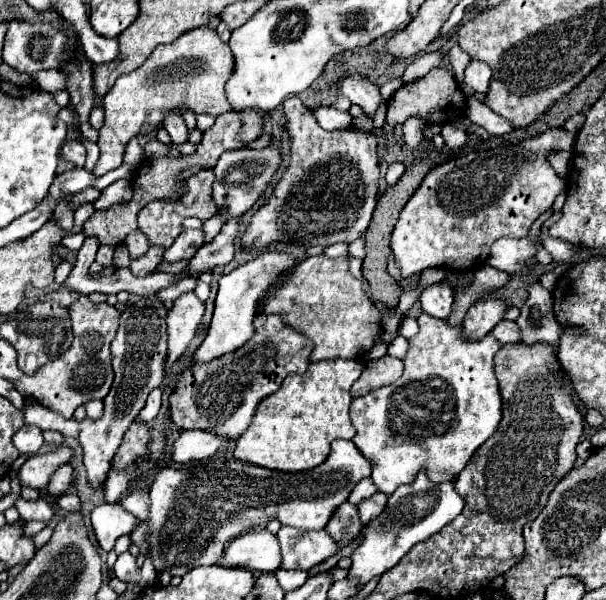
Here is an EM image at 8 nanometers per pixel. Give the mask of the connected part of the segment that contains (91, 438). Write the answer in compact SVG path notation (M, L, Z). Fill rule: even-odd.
M155 296L151 298L141 298L133 306L121 312L121 324L115 340L111 342L111 364L115 372L115 380L109 394L105 396L105 414L99 420L65 420L51 412L45 406L39 406L35 402L25 400L21 412L25 424L33 424L41 430L57 430L65 436L73 436L79 440L85 452L85 468L87 468L87 478L91 486L101 486L109 468L111 460L123 440L125 430L135 422L139 410L143 408L149 392L157 388L163 382L165 376L165 360L167 360L167 308L163 302L159 302Z

